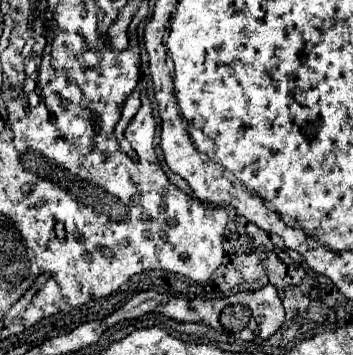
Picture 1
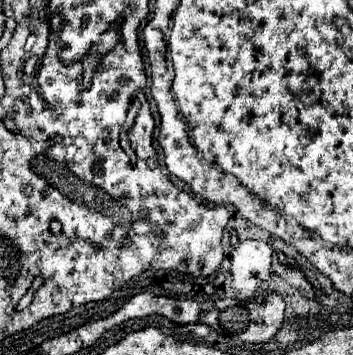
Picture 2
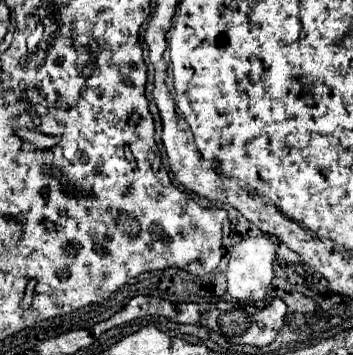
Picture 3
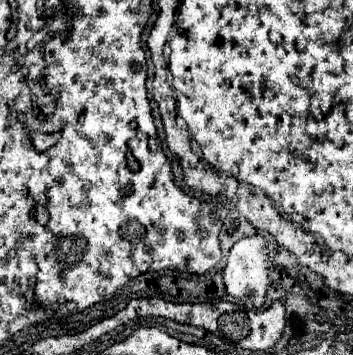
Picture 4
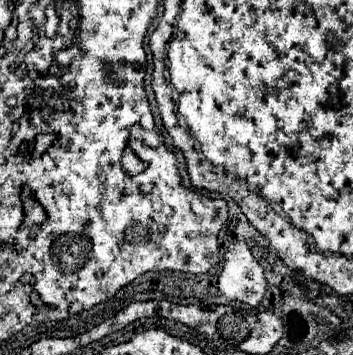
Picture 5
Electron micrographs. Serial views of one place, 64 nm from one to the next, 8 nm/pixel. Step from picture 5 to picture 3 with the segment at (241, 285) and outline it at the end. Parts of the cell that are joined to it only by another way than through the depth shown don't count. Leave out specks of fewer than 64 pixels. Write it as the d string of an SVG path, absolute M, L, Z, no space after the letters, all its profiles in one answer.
M268 236L258 238L242 238L228 254L228 294L238 302L262 302L266 300L266 292L274 278L274 252L276 244Z

